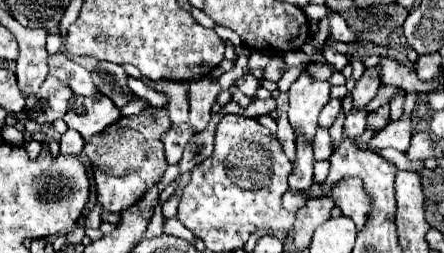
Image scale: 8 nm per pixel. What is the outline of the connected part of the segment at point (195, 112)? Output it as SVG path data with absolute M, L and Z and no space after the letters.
M238 61L232 71L224 73L218 81L210 81L208 77L206 79L196 79L194 83L190 83L190 95L188 95L188 101L190 101L190 125L194 127L196 133L200 133L208 121L210 121L210 111L212 111L212 105L216 103L218 95L228 89L234 79L240 79L242 75L246 75L248 69L242 67L242 63Z

